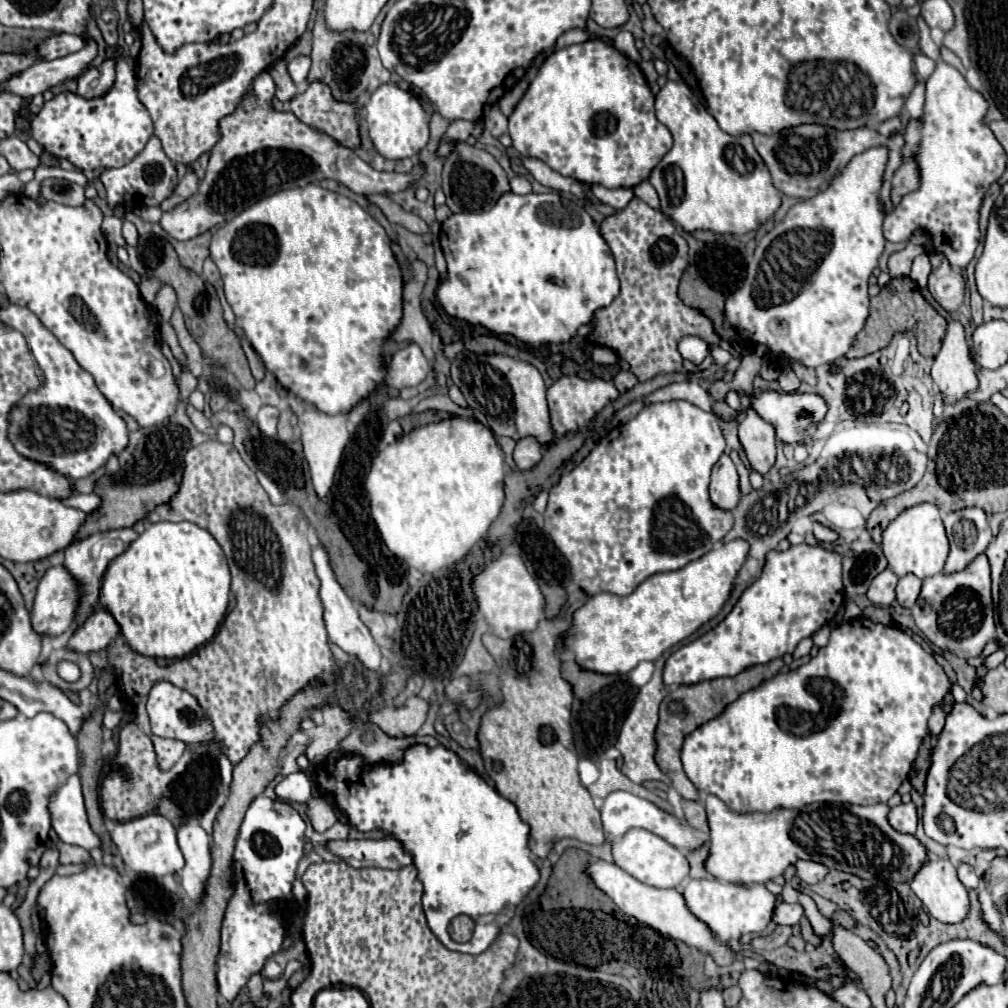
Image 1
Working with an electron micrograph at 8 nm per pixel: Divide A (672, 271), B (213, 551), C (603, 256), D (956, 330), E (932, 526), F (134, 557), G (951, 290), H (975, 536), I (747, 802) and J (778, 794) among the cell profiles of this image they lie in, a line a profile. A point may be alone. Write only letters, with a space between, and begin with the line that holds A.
A
B F
C
D
E
G
H
I J

